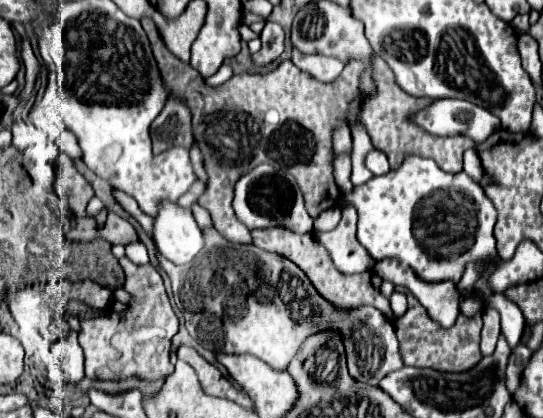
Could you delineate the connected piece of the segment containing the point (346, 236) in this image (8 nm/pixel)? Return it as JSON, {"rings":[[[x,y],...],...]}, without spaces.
{"rings":[[[346,205],[342,209],[340,224],[330,232],[318,232],[320,242],[328,248],[336,268],[342,274],[356,274],[374,268],[372,256],[368,256],[366,248],[358,242],[358,213],[354,206]]]}

